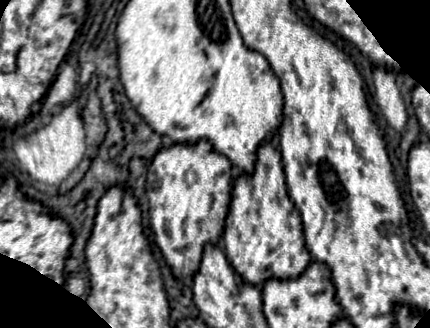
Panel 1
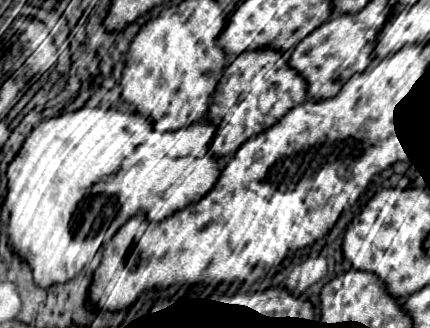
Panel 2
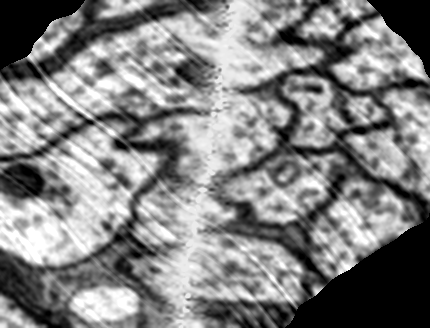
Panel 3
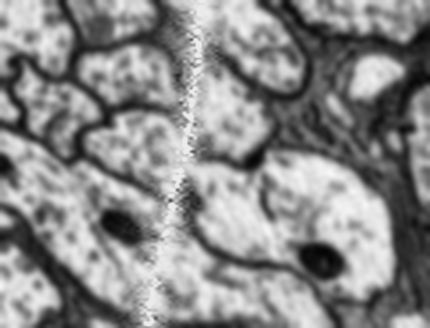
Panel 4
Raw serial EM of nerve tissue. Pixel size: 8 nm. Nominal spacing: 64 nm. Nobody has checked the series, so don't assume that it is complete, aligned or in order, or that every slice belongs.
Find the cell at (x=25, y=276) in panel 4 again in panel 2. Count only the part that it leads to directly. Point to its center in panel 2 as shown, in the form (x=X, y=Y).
(x=385, y=242)

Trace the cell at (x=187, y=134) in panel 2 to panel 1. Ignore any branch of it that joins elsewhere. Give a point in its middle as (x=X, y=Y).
(x=189, y=62)

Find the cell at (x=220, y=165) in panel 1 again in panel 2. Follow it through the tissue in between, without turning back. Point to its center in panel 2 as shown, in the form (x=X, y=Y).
(x=170, y=72)

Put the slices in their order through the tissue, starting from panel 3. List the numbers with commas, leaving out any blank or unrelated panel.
3, 4, 1, 2

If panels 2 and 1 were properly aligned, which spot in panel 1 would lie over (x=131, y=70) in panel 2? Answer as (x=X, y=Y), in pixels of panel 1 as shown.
(x=157, y=177)

